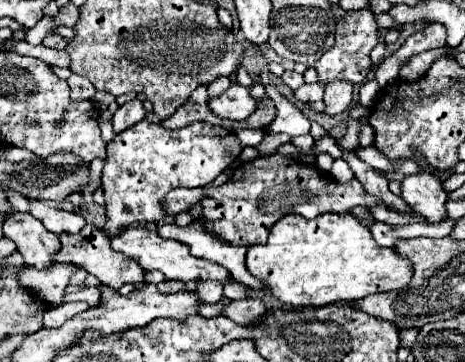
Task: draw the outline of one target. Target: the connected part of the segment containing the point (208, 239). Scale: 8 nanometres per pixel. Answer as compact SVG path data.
M195 219L193 223L179 227L179 225L161 225L157 231L163 239L175 239L179 243L187 243L191 247L191 255L209 259L221 267L225 267L231 277L243 285L249 285L253 289L263 289L263 281L249 275L245 269L245 251L247 247L233 247L233 243L223 243L223 239L211 235L209 231L203 231L203 223Z

